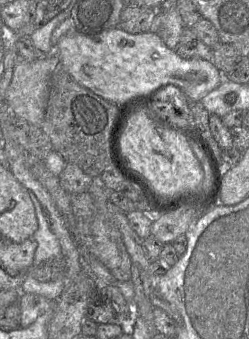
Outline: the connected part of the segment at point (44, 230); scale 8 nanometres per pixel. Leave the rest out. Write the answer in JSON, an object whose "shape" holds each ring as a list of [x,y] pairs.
{"shape":[[[31,192],[30,198],[38,222],[37,231],[31,238],[37,244],[32,265],[39,266],[49,260],[63,260],[60,242],[52,232],[40,202]]]}

